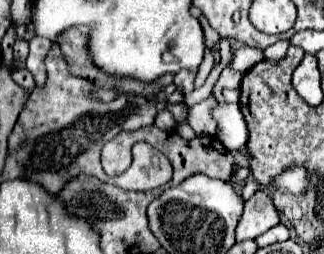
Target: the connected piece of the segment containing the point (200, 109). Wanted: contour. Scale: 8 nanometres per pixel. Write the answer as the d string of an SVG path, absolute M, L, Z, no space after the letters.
M209 95L205 101L189 109L189 125L197 135L215 135L217 123L211 117L211 107L215 105L215 95Z

